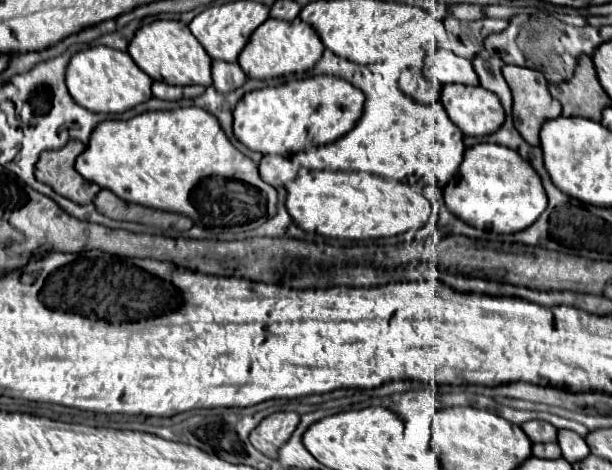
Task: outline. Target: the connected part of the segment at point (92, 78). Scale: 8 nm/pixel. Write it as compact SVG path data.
M93 46L77 52L67 66L67 88L73 100L91 110L91 112L125 112L141 102L147 102L151 94L153 80L133 62L127 52L109 48L109 46Z

